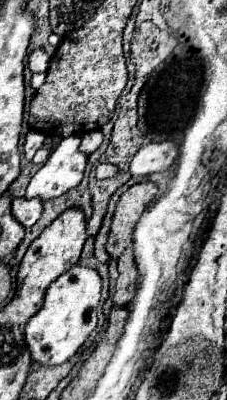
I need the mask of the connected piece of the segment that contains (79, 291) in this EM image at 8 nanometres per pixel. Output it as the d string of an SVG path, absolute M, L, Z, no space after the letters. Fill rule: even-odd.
M75 265L61 277L57 277L45 293L43 309L29 319L25 329L25 341L29 345L33 361L43 365L61 365L71 355L75 355L97 325L99 299L101 299L101 277L95 269Z

